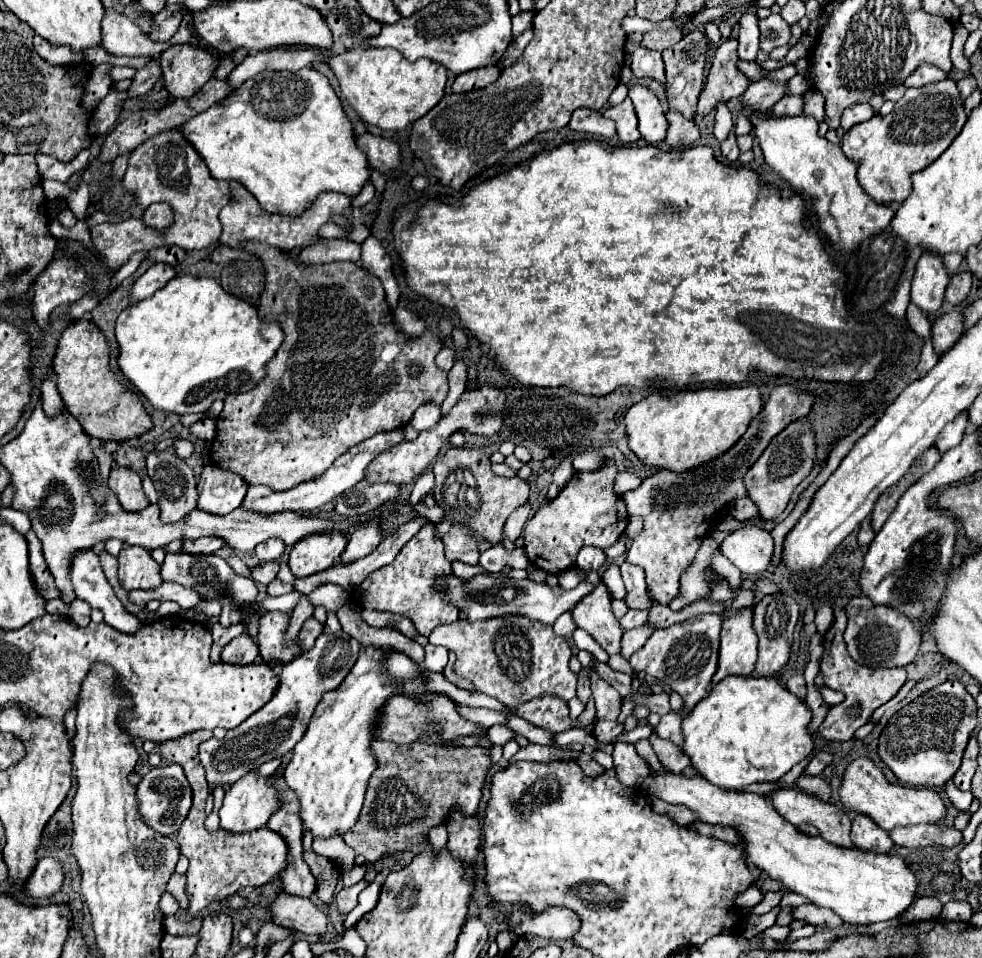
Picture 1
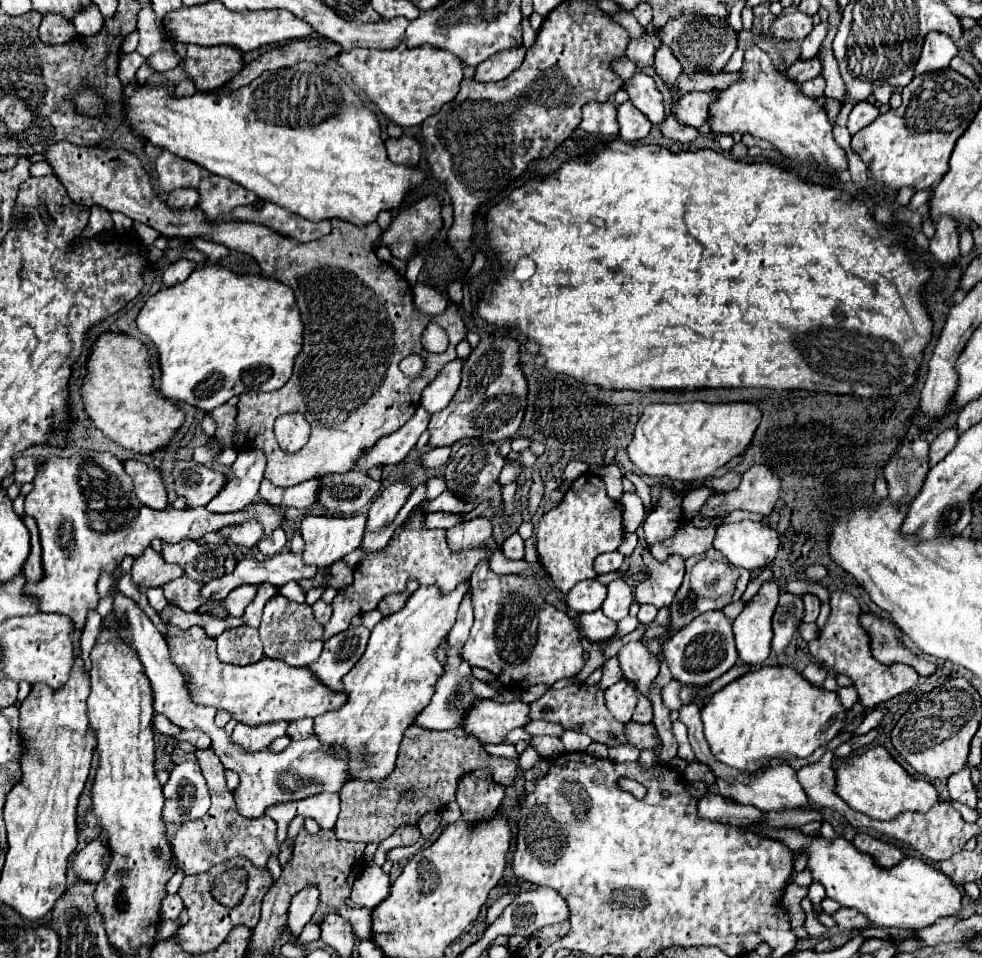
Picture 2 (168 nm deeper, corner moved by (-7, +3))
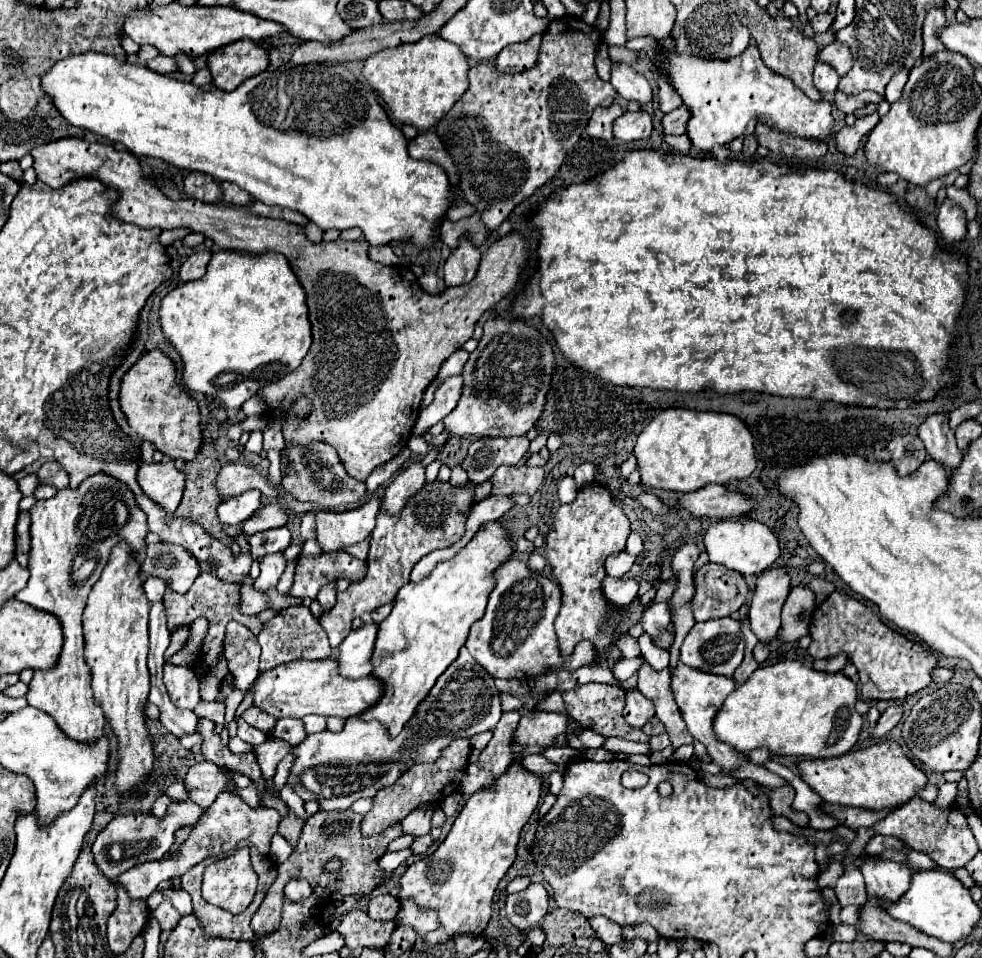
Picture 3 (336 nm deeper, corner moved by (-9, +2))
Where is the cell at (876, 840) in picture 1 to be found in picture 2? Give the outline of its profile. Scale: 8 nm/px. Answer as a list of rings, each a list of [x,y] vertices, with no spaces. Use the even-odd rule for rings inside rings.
[[[858,833],[854,839],[854,847],[860,849],[862,853],[870,855],[874,865],[878,865],[882,869],[892,869],[894,865],[898,865],[906,857],[906,853],[898,845],[876,839],[868,833]]]

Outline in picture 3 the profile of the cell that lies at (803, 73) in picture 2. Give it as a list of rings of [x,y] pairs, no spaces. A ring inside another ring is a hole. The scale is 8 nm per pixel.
[[[836,40],[828,46],[824,46],[822,50],[818,50],[816,58],[818,58],[818,62],[828,62],[840,76],[844,76],[852,68],[852,56],[850,56],[848,48]]]

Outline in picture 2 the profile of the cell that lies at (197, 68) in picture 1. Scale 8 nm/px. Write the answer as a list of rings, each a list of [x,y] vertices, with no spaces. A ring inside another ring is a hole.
[[[190,45],[184,57],[184,69],[194,79],[196,89],[216,91],[226,85],[238,71],[242,71],[242,53],[230,45],[200,47]]]

